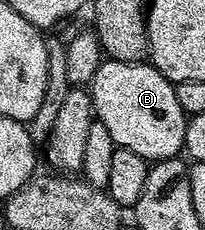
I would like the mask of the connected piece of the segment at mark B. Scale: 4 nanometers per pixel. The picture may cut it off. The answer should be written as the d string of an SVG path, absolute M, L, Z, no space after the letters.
M102 61L91 83L96 121L107 128L114 147L122 146L150 160L175 158L185 144L187 115L179 104L174 83L168 82L152 64Z

